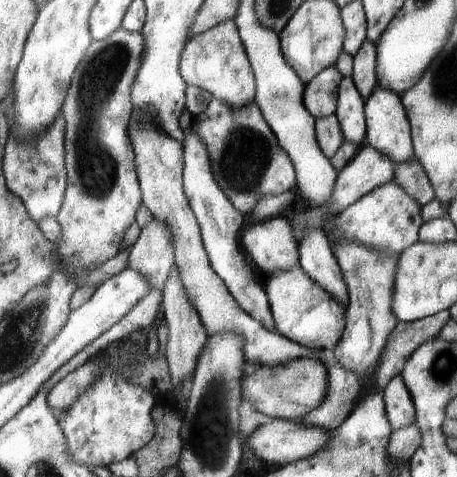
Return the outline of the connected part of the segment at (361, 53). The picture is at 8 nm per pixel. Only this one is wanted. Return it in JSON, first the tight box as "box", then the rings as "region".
{"box":[352,40,378,101],"region":[[[365,40],[362,47],[355,53],[353,60],[352,79],[361,96],[366,101],[368,96],[373,94],[375,80],[378,80],[378,76],[375,76],[375,64],[378,64],[375,44],[371,44],[370,40]]]}

